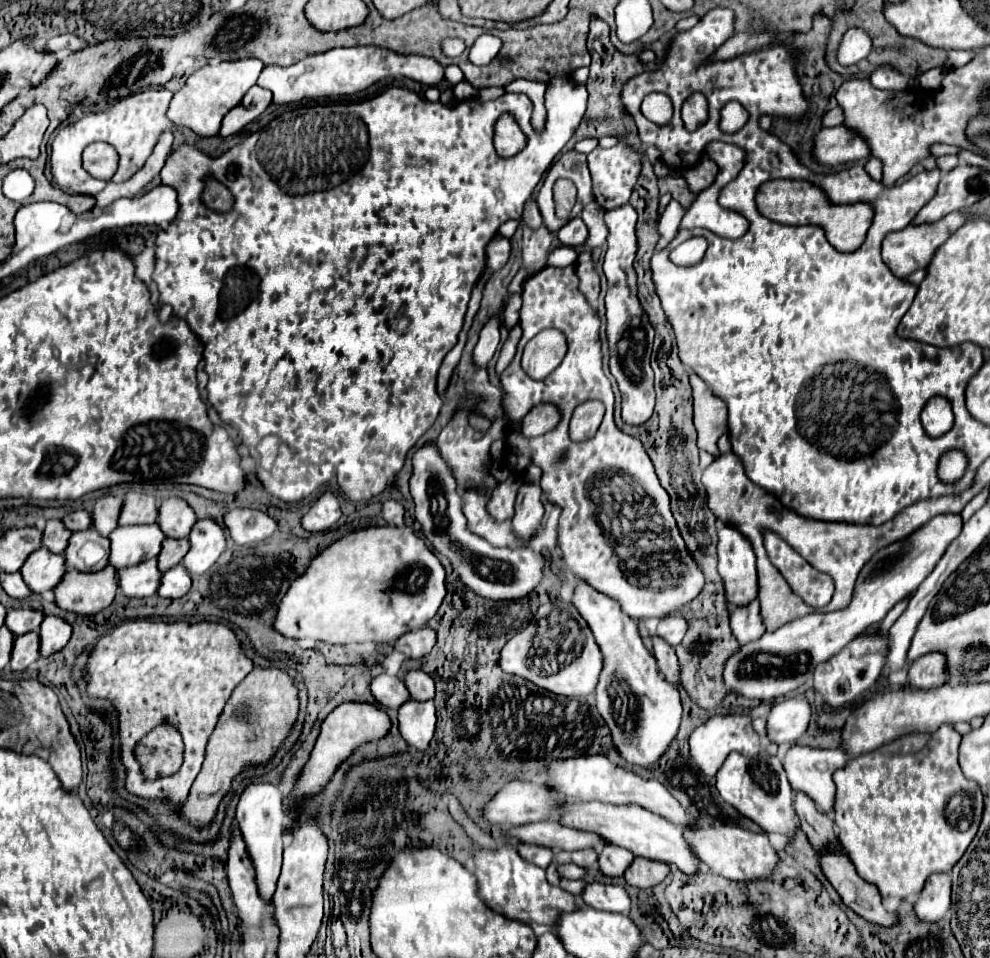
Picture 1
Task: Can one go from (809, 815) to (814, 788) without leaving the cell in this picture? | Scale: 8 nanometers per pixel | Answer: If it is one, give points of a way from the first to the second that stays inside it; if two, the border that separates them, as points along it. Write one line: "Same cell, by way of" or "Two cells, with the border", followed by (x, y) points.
Two cells, with the border (794, 806), (796, 793), (803, 791), (823, 814), (832, 815)

